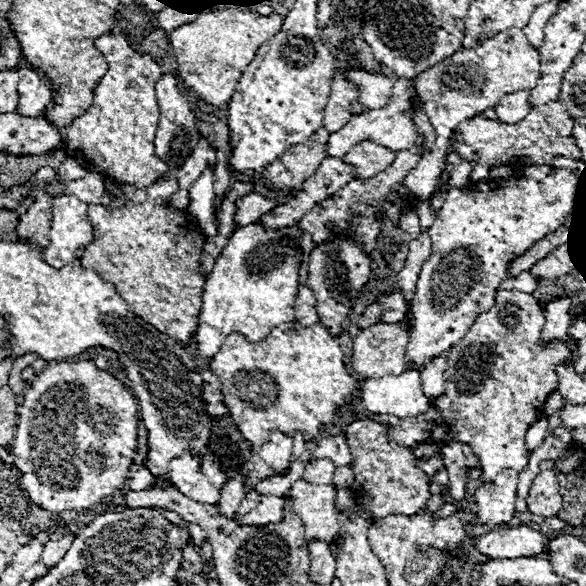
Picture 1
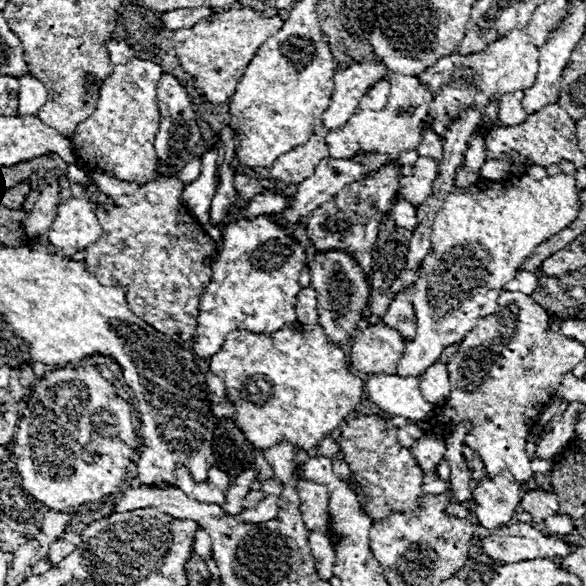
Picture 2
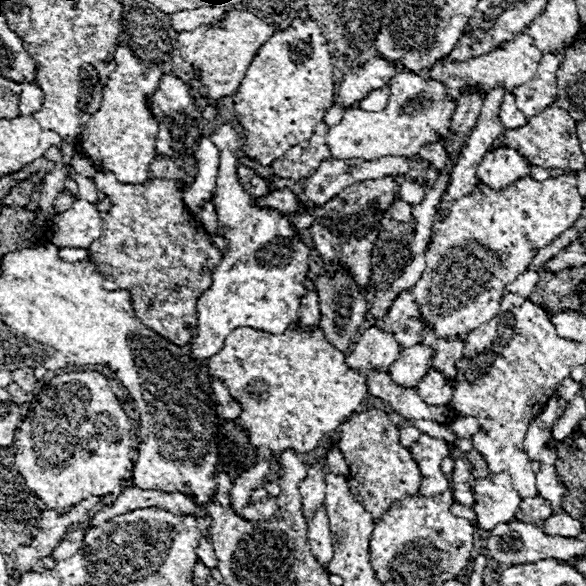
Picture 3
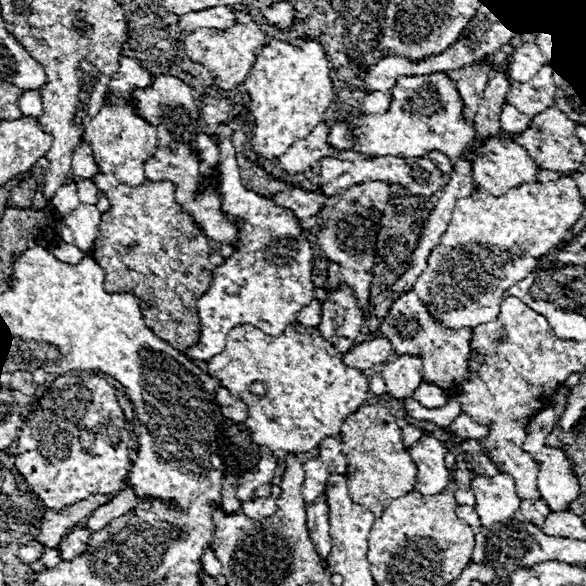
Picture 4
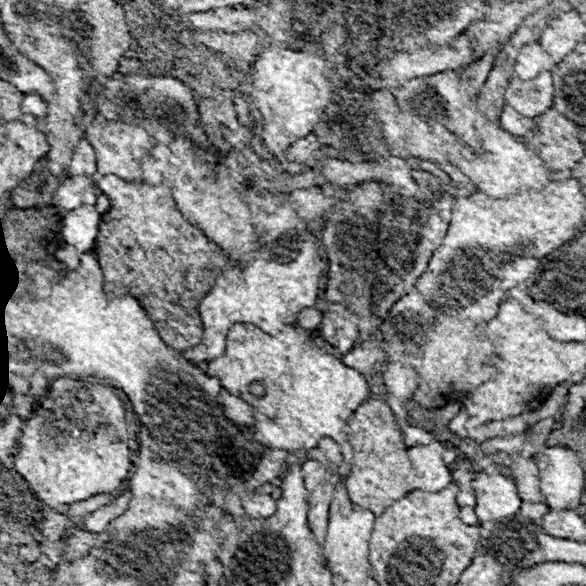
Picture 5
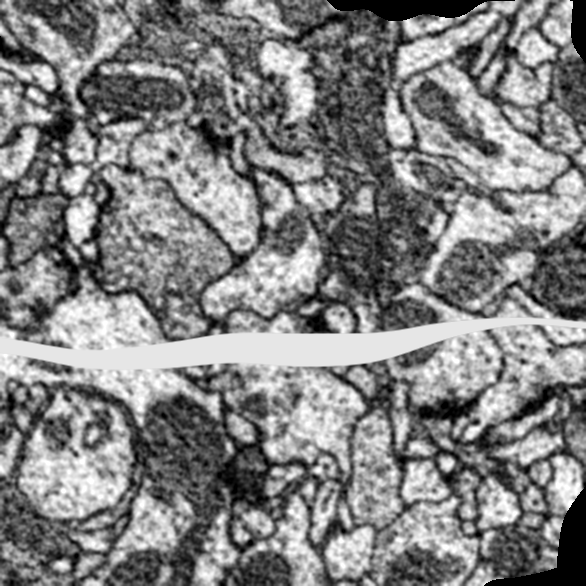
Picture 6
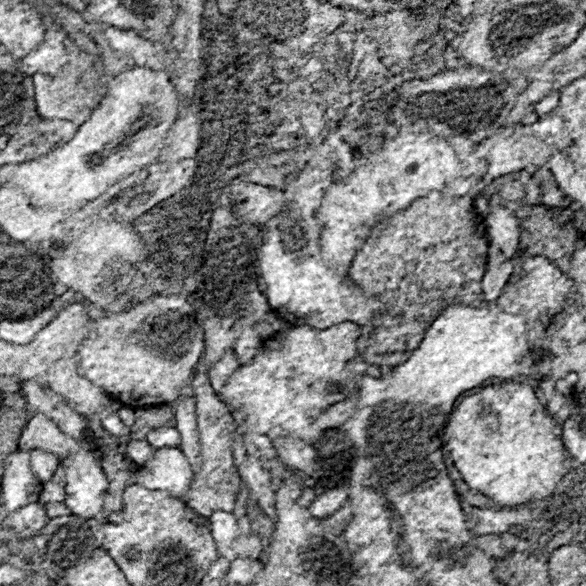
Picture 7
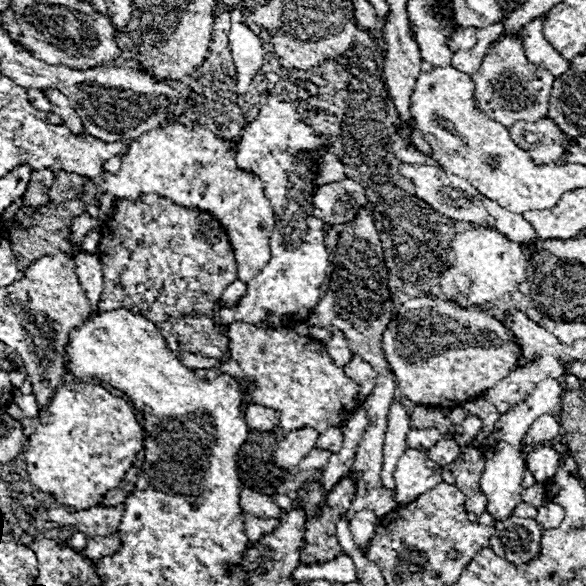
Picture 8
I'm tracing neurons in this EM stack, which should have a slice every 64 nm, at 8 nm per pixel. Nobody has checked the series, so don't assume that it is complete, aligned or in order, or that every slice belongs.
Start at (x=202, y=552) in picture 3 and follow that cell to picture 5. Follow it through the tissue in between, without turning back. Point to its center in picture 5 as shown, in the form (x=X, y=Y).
(x=215, y=569)

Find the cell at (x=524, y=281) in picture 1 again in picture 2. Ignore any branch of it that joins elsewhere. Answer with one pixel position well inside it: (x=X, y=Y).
(x=525, y=281)

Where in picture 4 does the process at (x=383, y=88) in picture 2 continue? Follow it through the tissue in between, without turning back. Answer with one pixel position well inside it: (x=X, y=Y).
(x=378, y=102)

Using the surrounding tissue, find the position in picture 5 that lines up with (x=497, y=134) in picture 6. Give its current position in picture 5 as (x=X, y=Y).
(x=497, y=144)

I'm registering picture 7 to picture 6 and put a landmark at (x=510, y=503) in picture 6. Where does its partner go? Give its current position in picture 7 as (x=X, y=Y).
(x=75, y=493)

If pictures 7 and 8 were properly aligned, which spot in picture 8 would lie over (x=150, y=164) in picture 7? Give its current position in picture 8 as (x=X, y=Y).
(x=435, y=164)

